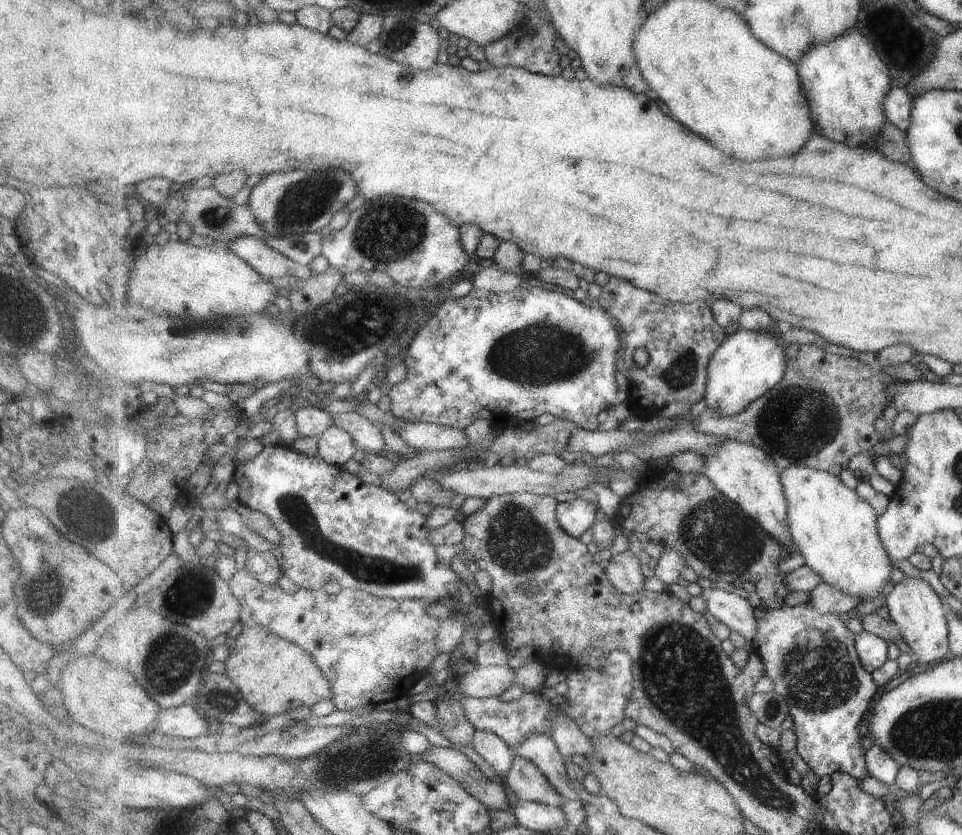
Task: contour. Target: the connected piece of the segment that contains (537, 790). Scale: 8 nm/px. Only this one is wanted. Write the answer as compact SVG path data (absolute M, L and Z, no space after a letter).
M517 757L505 786L519 799L562 808L567 798L530 761Z

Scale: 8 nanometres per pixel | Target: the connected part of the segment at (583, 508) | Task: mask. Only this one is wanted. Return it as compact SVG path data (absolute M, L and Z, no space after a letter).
M581 499L559 503L556 510L559 525L577 539L592 528L601 517L599 508Z

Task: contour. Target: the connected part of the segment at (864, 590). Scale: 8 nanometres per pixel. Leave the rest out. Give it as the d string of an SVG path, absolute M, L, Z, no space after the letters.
M807 464L788 467L781 470L780 474L788 503L788 526L794 544L805 558L805 564L815 570L815 573L821 574L827 585L860 597L863 601L869 601L881 592L887 594L892 587L889 578L895 567L895 560L890 558L879 537L879 516L875 508L861 498L856 490L845 486L839 476L830 474L829 471L815 469Z

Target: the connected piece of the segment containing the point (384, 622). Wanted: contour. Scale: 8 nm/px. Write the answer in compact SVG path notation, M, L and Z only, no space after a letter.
M245 569L235 572L233 577L230 579L229 584L233 595L240 601L242 606L240 610L240 621L244 628L252 628L255 625L258 625L259 627L266 627L270 632L277 634L279 637L284 637L286 640L301 646L303 650L308 651L314 657L314 660L317 662L317 666L321 668L321 672L323 672L324 676L327 676L327 680L331 682L331 688L333 688L333 692L335 692L335 696L331 698L331 702L336 710L345 711L359 706L366 706L368 704L379 704L379 702L383 702L383 700L387 698L387 694L395 700L405 697L405 694L413 688L416 682L427 674L429 666L433 664L433 660L437 658L437 654L439 653L437 638L442 622L437 618L431 618L431 616L427 614L427 607L429 605L422 601L398 602L394 599L380 598L373 594L368 594L361 590L354 589L343 589L340 594L329 595L323 589L312 590L301 588L295 595L289 595L277 584L263 583L255 576L251 576L251 574L249 574L249 572Z

